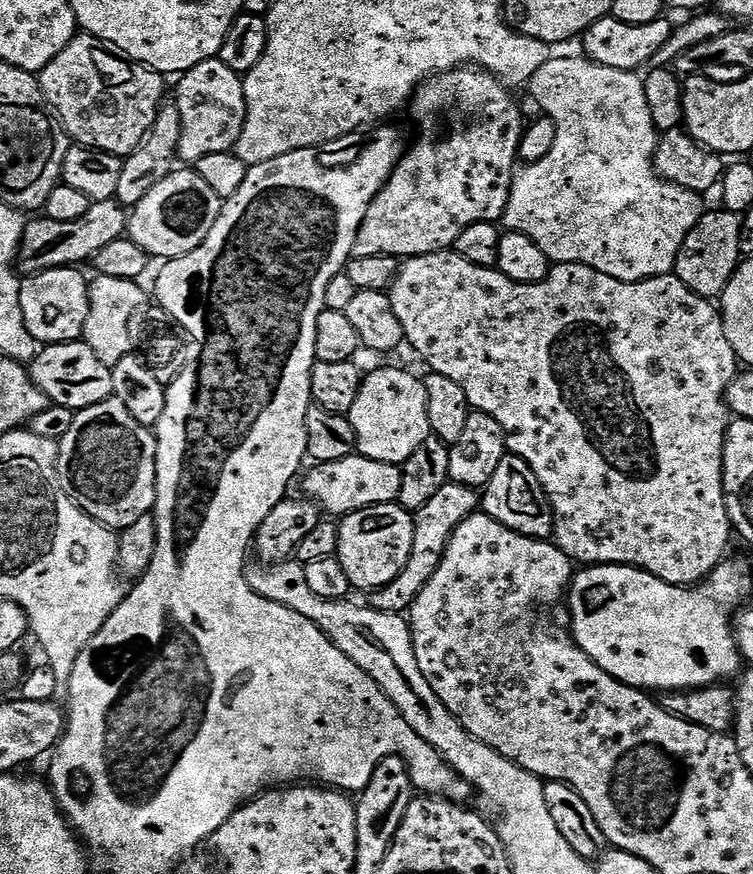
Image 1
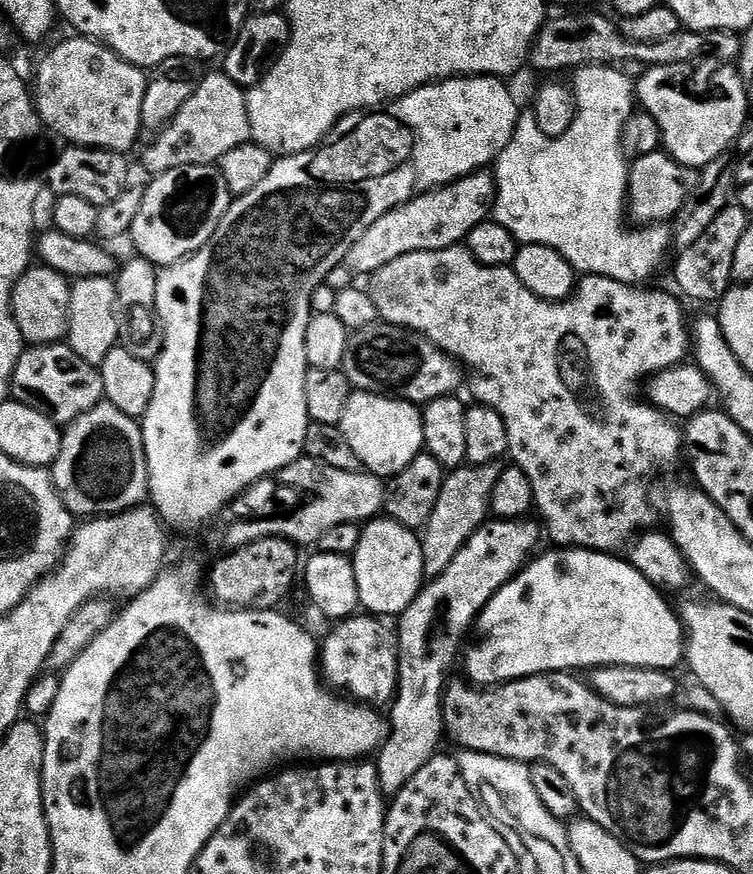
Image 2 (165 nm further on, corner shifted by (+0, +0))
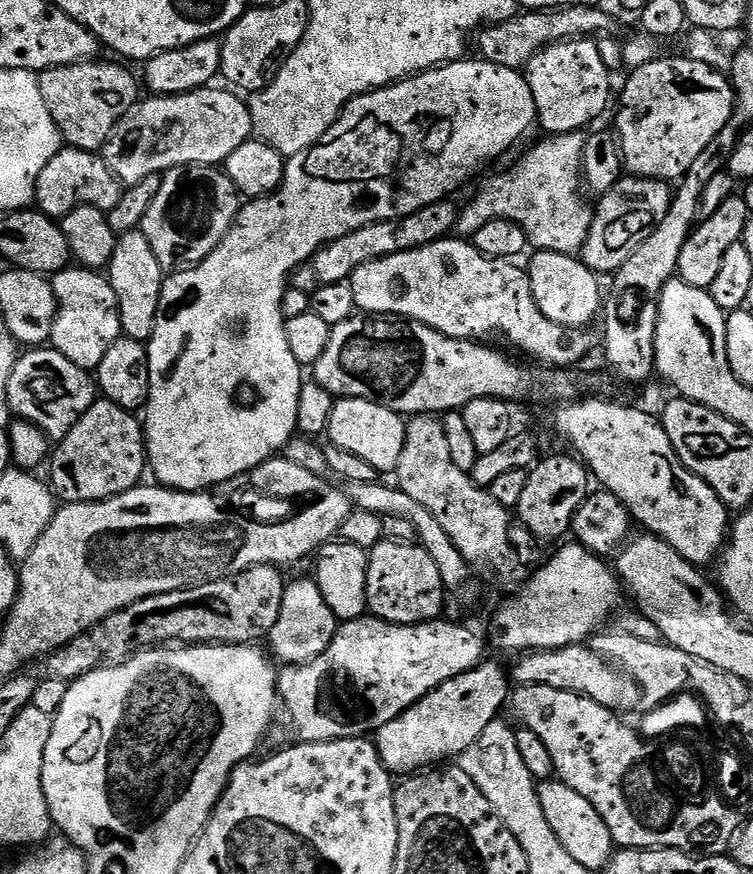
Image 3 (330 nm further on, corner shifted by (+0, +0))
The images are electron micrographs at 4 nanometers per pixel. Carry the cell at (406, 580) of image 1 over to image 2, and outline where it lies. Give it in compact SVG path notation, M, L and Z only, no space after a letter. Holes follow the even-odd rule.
M497 462L461 466L451 469L445 475L434 514L430 514L428 523L422 529L425 577L441 576L446 566L454 562L454 554L458 554L458 550L462 550L468 539L489 519L494 486L498 486L498 478L504 470L505 465Z

